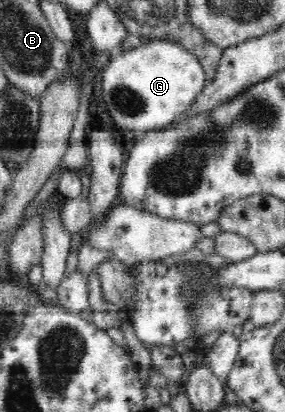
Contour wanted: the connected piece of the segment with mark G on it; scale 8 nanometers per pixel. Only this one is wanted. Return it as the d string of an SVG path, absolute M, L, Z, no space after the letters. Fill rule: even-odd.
M144 40L140 46L112 56L107 65L101 70L101 85L110 116L118 128L126 130L151 131L167 127L177 117L184 115L196 100L200 91L206 86L205 70L195 53L188 52L179 43L172 40Z

